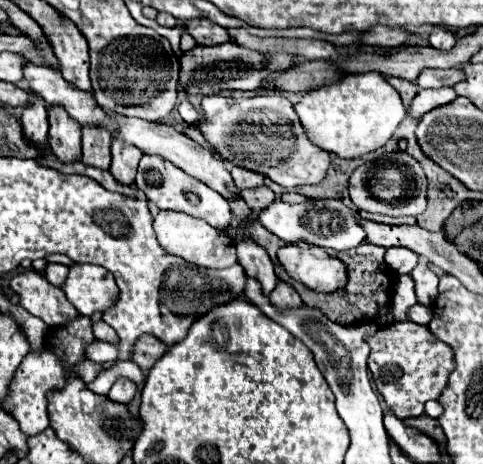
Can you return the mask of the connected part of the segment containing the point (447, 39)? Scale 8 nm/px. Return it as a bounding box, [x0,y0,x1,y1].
[430,26,456,50]

